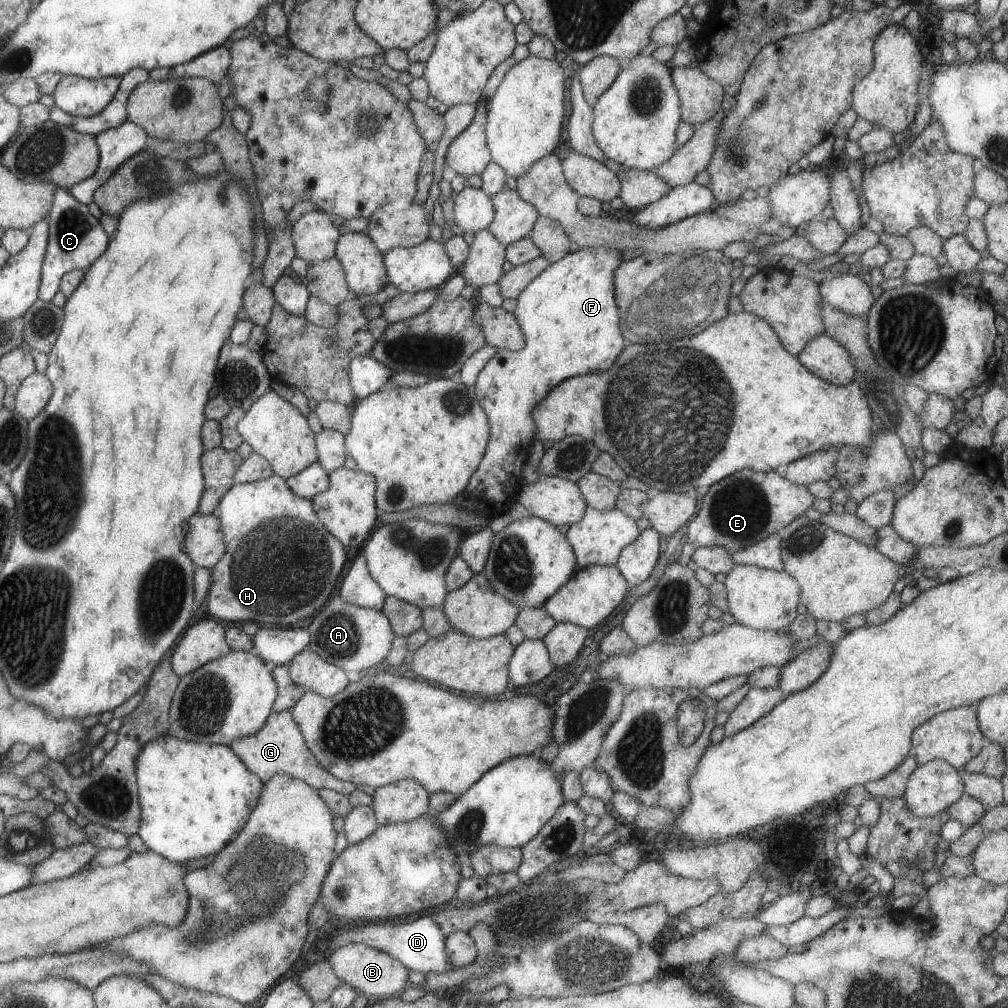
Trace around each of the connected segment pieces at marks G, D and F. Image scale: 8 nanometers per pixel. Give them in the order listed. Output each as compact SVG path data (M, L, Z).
M289 710L271 713L263 726L253 734L230 742L231 750L239 760L262 782L267 782L274 774L289 775L302 780L316 791L331 789L348 796L355 790L355 785L340 781L326 771L305 746L305 741L299 727L295 724Z
M419 916L411 922L403 922L403 924L394 923L393 920L380 920L375 922L363 922L350 926L348 929L344 927L341 934L337 934L331 940L322 943L324 958L339 947L349 943L361 943L375 950L387 953L395 960L398 960L406 969L421 972L426 975L429 971L434 973L444 973L451 971L453 968L448 964L448 960L444 951L445 937L442 930L434 924L430 916Z
M576 248L569 250L561 260L547 265L516 298L513 316L524 336L524 347L519 351L498 349L476 374L473 394L477 404L485 411L489 423L489 440L483 456L471 473L463 492L450 502L457 510L473 514L490 521L513 502L524 483L521 464L525 462L529 447L536 438L536 426L532 412L539 401L561 381L574 376L600 373L615 362L624 349L624 338L620 331L620 316L614 297L612 276L621 262L615 249Z

